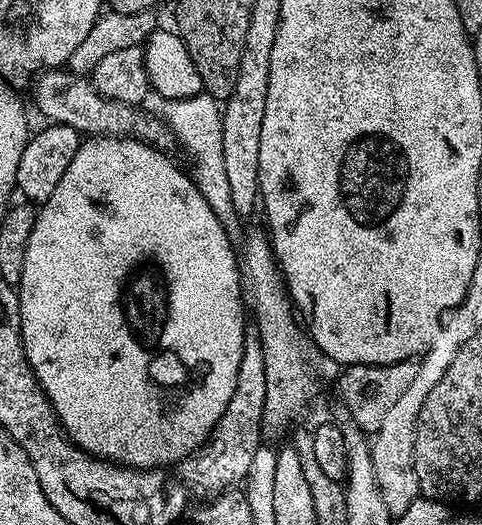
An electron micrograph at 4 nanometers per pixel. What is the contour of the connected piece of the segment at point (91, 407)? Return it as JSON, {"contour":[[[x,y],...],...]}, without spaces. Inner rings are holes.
{"contour":[[[104,135],[79,142],[76,157],[72,157],[72,165],[68,165],[64,177],[60,177],[60,185],[56,185],[52,197],[41,204],[38,220],[28,237],[22,280],[16,284],[22,318],[22,344],[30,368],[34,370],[36,381],[48,397],[58,423],[81,451],[88,452],[95,459],[105,459],[127,469],[166,467],[169,463],[177,465],[206,443],[236,389],[241,355],[248,334],[248,315],[243,299],[244,279],[240,274],[240,259],[235,244],[225,225],[216,217],[212,205],[204,201],[204,193],[200,193],[198,184],[166,155],[169,154],[165,150],[133,137]]]}

